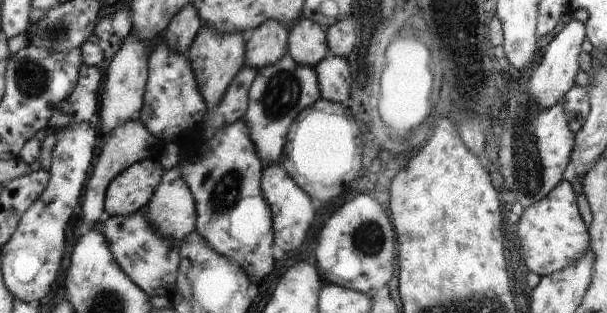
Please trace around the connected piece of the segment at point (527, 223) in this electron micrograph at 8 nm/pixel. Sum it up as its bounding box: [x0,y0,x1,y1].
[517,179,589,278]

